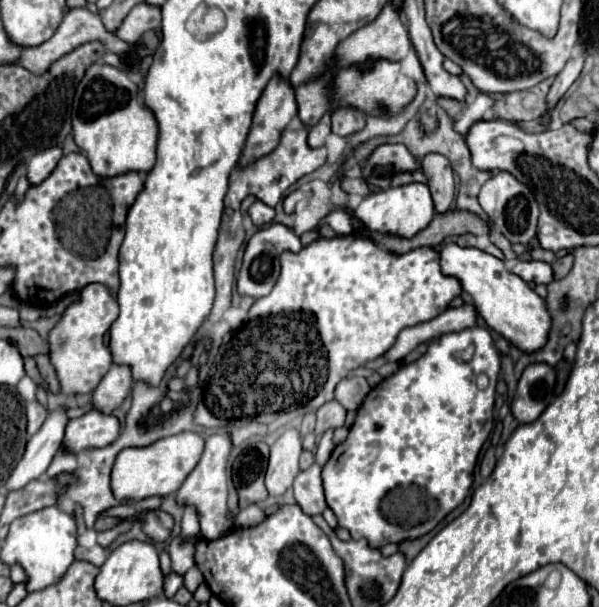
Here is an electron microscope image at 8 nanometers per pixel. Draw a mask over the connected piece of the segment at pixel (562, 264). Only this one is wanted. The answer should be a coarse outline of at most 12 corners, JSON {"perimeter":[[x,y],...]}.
{"perimeter":[[572,255],[554,263],[554,279],[564,279],[572,267]]}

